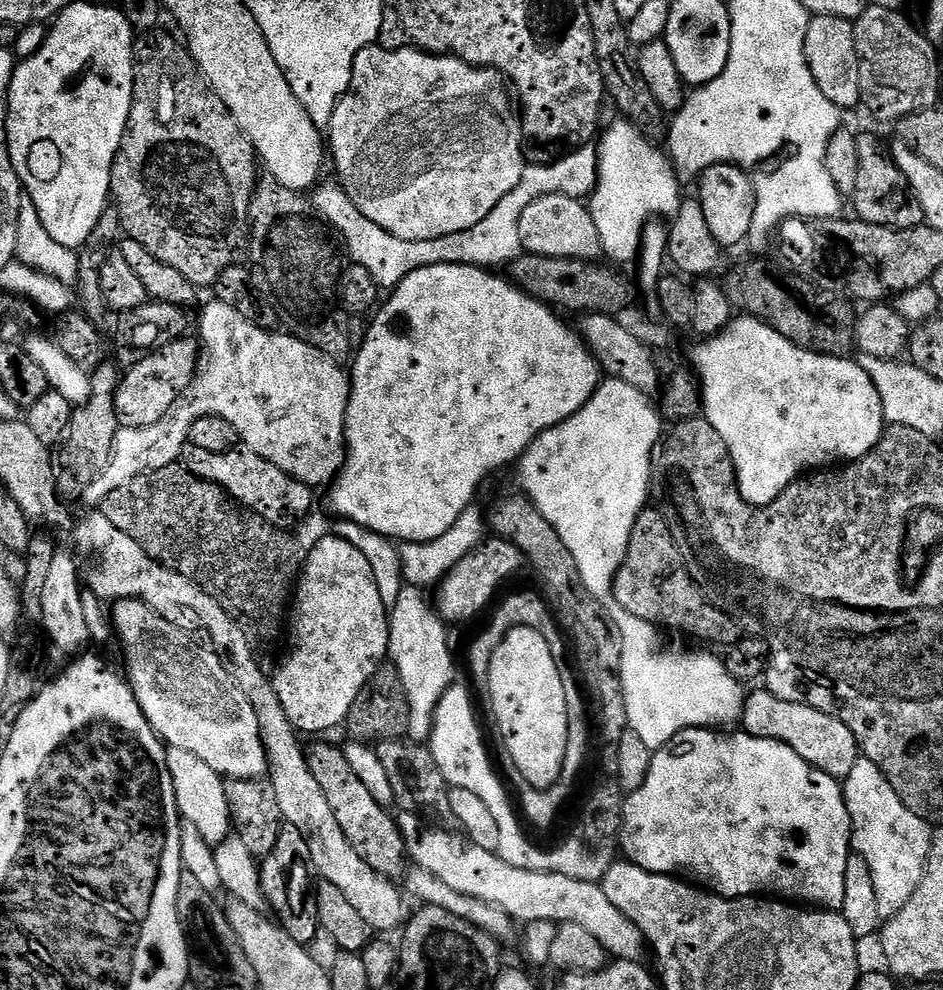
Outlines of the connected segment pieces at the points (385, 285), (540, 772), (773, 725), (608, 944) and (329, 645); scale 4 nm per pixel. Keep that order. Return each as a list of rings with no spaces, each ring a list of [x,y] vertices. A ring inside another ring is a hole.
[[[595,147],[574,148],[559,158],[549,160],[552,160],[549,164],[529,163],[518,186],[514,186],[514,190],[510,190],[510,194],[506,194],[506,198],[502,198],[502,202],[498,202],[498,206],[494,206],[494,210],[490,210],[490,214],[486,214],[486,218],[482,218],[478,226],[470,230],[458,230],[458,234],[446,234],[442,238],[422,242],[394,238],[394,234],[382,230],[382,226],[377,226],[375,222],[370,222],[370,218],[366,218],[366,214],[362,214],[358,206],[350,202],[346,190],[338,182],[321,183],[311,193],[310,199],[318,210],[320,219],[342,241],[347,255],[348,252],[352,255],[351,263],[363,266],[379,288],[391,290],[398,287],[407,276],[414,274],[414,270],[422,270],[426,266],[461,264],[500,270],[513,264],[524,252],[522,238],[518,238],[518,222],[522,220],[522,210],[526,210],[530,202],[550,194],[584,202],[591,197],[596,188],[600,154]]]
[[[512,628],[502,638],[502,642],[494,650],[490,658],[489,668],[489,694],[487,699],[492,702],[492,716],[496,719],[496,728],[500,731],[500,736],[504,739],[504,748],[508,751],[507,759],[520,771],[520,776],[524,783],[537,789],[552,788],[558,783],[562,774],[562,766],[566,758],[566,746],[568,745],[568,711],[566,710],[566,689],[562,687],[562,674],[560,673],[562,665],[550,654],[550,646],[542,634],[533,628]]]
[[[764,686],[752,691],[744,697],[744,709],[738,721],[739,727],[744,727],[741,729],[747,735],[777,740],[790,746],[790,750],[794,750],[794,754],[798,754],[798,758],[806,761],[811,768],[817,768],[835,780],[843,782],[848,777],[854,762],[861,759],[862,753],[856,745],[854,734],[850,734],[847,726],[838,722],[838,718],[830,718],[830,714],[822,714],[822,710],[814,710],[814,706],[805,704],[803,699],[786,702]],[[756,690],[757,692],[752,692]]]
[[[401,815],[398,823],[400,833],[404,835],[408,846],[411,863],[417,868],[442,878],[442,882],[446,882],[446,886],[450,886],[450,890],[458,890],[458,894],[466,894],[470,898],[478,898],[482,902],[502,910],[516,922],[548,920],[551,924],[557,926],[562,924],[582,926],[582,930],[586,930],[594,938],[598,938],[598,942],[604,947],[605,953],[609,957],[618,960],[639,961],[641,959],[640,955],[646,952],[644,935],[610,902],[610,898],[606,898],[603,887],[599,883],[591,884],[578,878],[566,878],[566,874],[550,874],[538,870],[518,870],[514,866],[510,866],[510,862],[506,862],[499,854],[482,850],[482,846],[473,844],[471,840],[457,834],[455,831],[453,831],[454,833],[424,832],[420,836],[420,824],[412,816],[403,817]]]
[[[328,534],[325,540],[320,540],[312,548],[312,553],[307,553],[306,559],[302,564],[302,575],[298,581],[298,587],[294,592],[294,603],[290,608],[290,632],[292,628],[292,645],[288,648],[288,653],[283,653],[282,659],[275,665],[274,671],[271,673],[270,679],[274,690],[278,694],[278,702],[282,702],[282,710],[286,710],[286,718],[290,718],[290,722],[296,727],[297,733],[304,732],[328,732],[331,728],[336,728],[347,721],[350,714],[350,706],[354,706],[354,698],[358,698],[358,694],[362,690],[362,686],[366,686],[366,682],[370,682],[370,678],[374,678],[374,674],[389,659],[388,657],[388,621],[389,611],[386,606],[382,606],[382,597],[378,594],[378,582],[374,582],[374,570],[370,570],[370,562],[366,562],[366,558],[358,550],[354,550],[354,546],[350,546],[350,542],[346,542],[342,538],[338,538],[334,534]]]

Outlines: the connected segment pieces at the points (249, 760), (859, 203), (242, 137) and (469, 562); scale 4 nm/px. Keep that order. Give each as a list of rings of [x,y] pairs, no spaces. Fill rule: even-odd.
[[[140,600],[115,601],[110,608],[110,617],[115,639],[120,639],[124,647],[124,664],[128,667],[126,679],[132,685],[138,706],[142,706],[142,714],[165,745],[198,754],[198,758],[202,758],[210,770],[228,780],[261,779],[268,770],[268,756],[262,746],[258,714],[254,714],[250,698],[238,690],[234,678],[226,674],[211,647],[203,643],[195,644],[192,641],[195,639],[189,633],[166,622],[166,618],[150,610],[150,606]]]
[[[857,135],[858,142],[858,178],[850,197],[850,203],[856,207],[855,215],[867,224],[910,230],[925,223],[922,206],[912,196],[910,186],[895,162],[891,151],[876,136]]]
[[[153,30],[135,37],[132,46],[132,65],[134,66],[134,94],[132,95],[132,105],[130,114],[126,122],[124,137],[120,143],[118,154],[114,158],[112,167],[112,191],[111,199],[114,201],[114,208],[120,211],[120,224],[124,227],[123,235],[129,240],[138,242],[148,251],[151,256],[158,258],[166,266],[174,266],[178,274],[197,286],[215,285],[216,279],[228,268],[237,263],[240,255],[247,253],[250,248],[250,221],[248,211],[252,205],[252,196],[256,192],[258,175],[258,157],[256,149],[246,138],[246,134],[238,126],[238,122],[228,112],[228,107],[216,97],[215,92],[208,87],[205,79],[200,74],[200,67],[192,61],[192,56],[188,53],[187,47],[179,39],[175,40],[168,32]]]
[[[499,538],[485,539],[473,552],[466,554],[466,558],[455,561],[453,568],[435,589],[437,592],[434,608],[439,617],[449,625],[464,624],[467,620],[474,619],[488,603],[491,605],[497,599],[496,591],[499,590],[500,583],[507,576],[514,575],[520,564],[522,565],[520,551],[510,541]]]

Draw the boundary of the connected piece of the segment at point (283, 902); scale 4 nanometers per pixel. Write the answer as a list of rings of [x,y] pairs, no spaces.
[[[291,826],[281,828],[274,850],[270,850],[270,854],[263,857],[260,864],[260,881],[271,915],[284,932],[290,934],[290,938],[294,938],[294,942],[305,946],[311,945],[311,940],[318,936],[312,876],[314,877],[314,869],[310,858],[310,846],[306,846],[306,838],[302,838],[297,828]]]

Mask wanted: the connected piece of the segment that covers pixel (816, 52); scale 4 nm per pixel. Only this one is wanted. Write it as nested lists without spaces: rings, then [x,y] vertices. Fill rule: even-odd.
[[[812,16],[806,30],[804,53],[818,90],[822,90],[836,108],[847,110],[860,104],[860,63],[853,21],[837,16]]]

